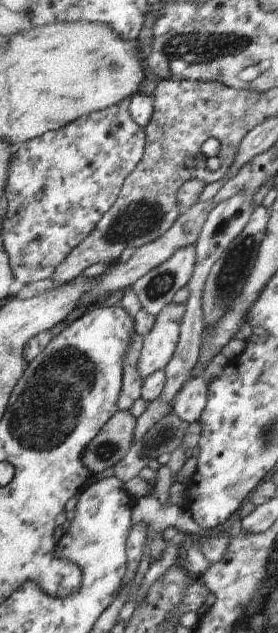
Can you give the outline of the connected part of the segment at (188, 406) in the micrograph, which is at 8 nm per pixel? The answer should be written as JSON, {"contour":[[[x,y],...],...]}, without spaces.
{"contour":[[[202,375],[188,379],[171,402],[172,410],[182,421],[199,421],[208,401],[208,385]]]}

